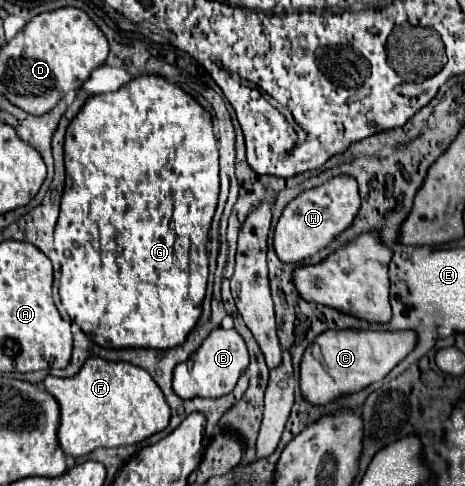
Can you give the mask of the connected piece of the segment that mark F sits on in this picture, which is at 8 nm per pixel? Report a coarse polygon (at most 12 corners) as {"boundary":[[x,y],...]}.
{"boundary":[[89,357],[43,381],[71,457],[139,443],[169,425],[137,365]]}

